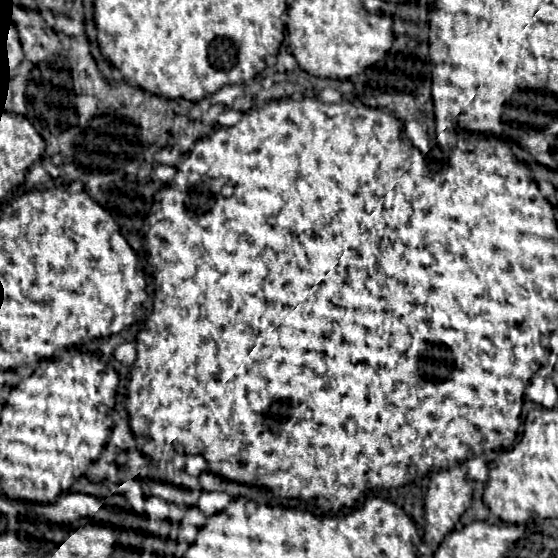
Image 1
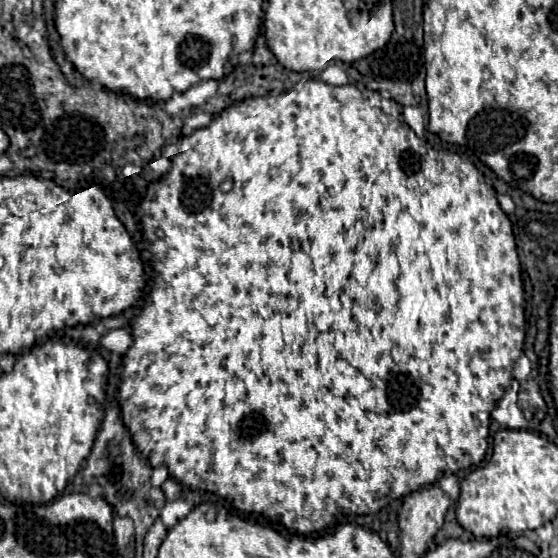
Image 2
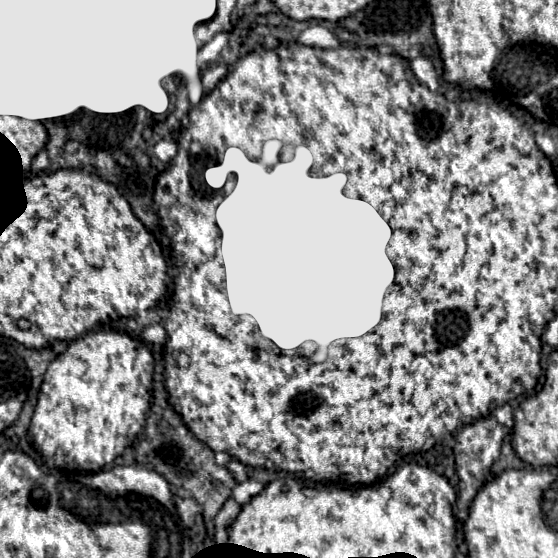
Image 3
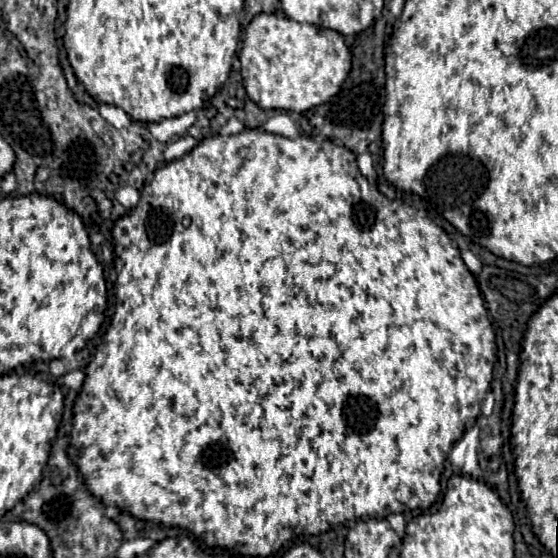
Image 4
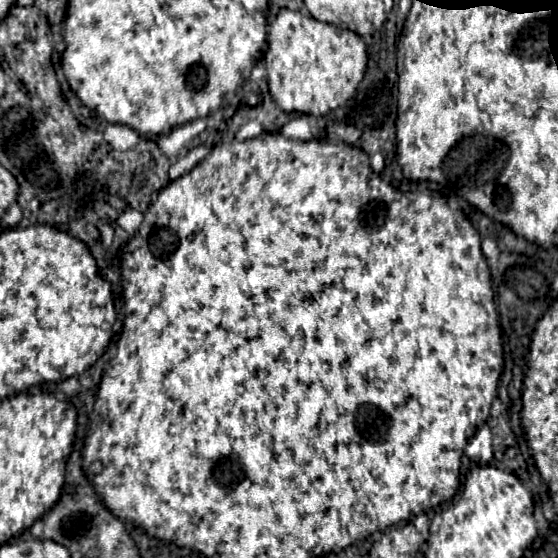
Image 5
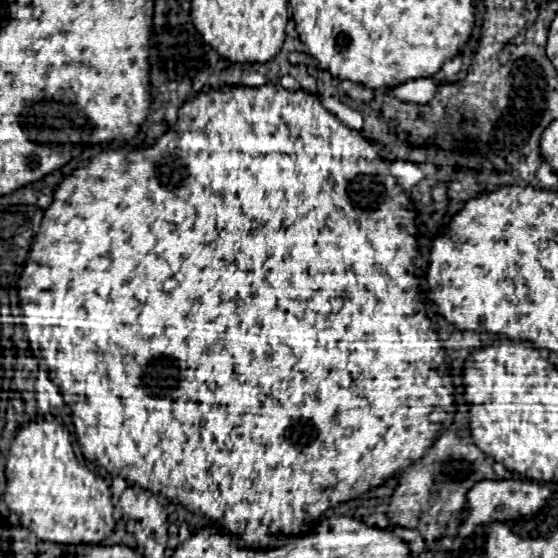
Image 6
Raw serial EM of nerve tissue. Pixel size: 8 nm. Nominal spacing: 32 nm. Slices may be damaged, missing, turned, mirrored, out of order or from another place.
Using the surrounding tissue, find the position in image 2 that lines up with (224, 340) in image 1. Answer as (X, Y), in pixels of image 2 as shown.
(232, 327)

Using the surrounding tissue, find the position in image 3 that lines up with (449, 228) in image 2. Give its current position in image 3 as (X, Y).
(483, 181)

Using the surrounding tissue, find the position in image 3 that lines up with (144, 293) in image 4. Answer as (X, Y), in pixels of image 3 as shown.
(206, 250)

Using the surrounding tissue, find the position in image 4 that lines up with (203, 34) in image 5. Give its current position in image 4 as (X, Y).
(182, 40)

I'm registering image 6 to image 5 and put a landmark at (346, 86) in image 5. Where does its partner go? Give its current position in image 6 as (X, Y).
(211, 32)

